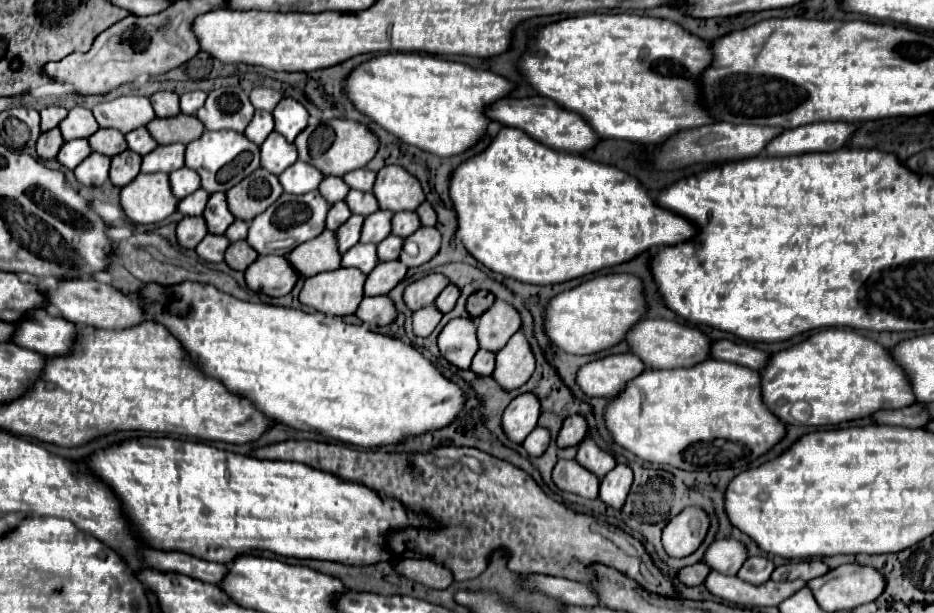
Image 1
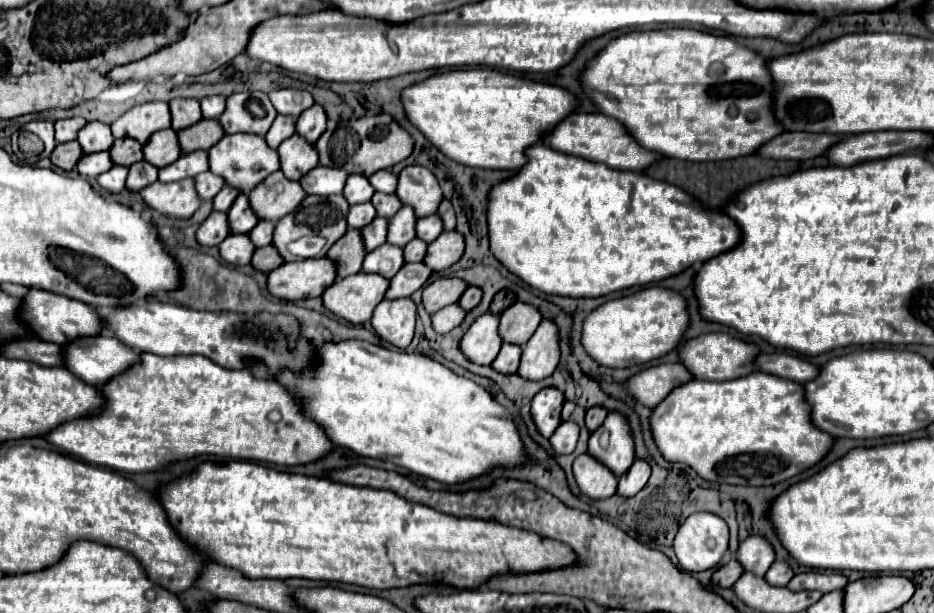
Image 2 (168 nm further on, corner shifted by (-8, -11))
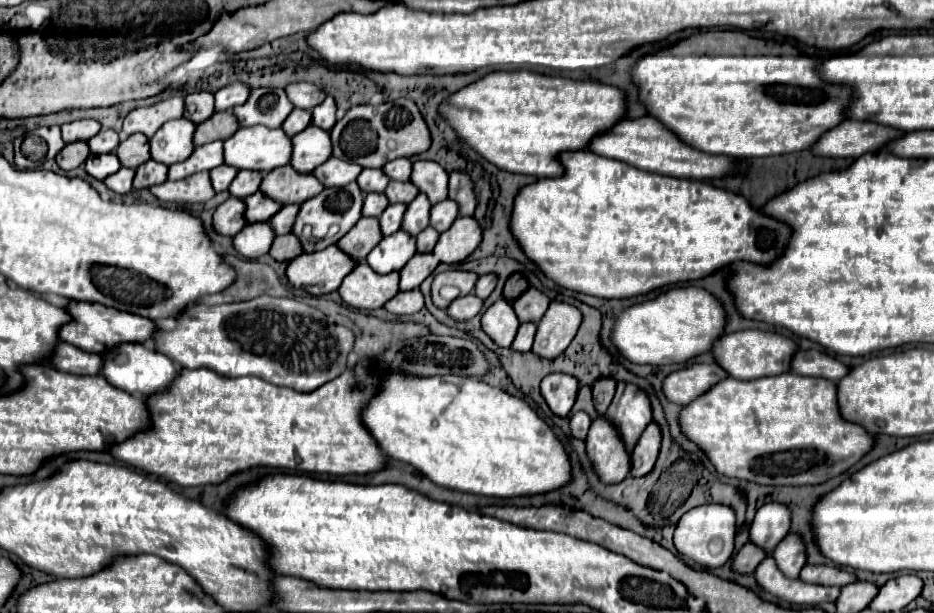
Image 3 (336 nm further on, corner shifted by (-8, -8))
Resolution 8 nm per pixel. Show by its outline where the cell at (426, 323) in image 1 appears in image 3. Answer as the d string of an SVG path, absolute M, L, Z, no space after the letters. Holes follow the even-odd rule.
M467 294L467 296L459 296L451 302L451 306L447 308L449 316L455 320L469 320L473 316L477 316L483 308L483 300L477 298L475 294Z

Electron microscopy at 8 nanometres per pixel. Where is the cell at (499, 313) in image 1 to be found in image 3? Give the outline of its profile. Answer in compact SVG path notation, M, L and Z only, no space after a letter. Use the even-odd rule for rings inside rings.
M529 288L525 294L521 294L513 302L513 308L515 308L521 322L539 322L543 318L543 314L547 312L549 302L551 300L543 292Z

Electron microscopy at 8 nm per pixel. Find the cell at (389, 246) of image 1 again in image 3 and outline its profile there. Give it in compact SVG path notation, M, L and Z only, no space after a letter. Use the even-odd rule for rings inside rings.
M425 228L419 236L417 236L417 252L431 252L435 248L439 240L439 232L435 232L435 228Z

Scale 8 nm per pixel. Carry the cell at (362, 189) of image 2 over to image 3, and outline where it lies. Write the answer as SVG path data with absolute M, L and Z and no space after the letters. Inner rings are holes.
M381 168L377 170L363 170L357 178L361 190L367 194L367 192L385 192L387 184L389 184L389 176L385 176L385 172Z

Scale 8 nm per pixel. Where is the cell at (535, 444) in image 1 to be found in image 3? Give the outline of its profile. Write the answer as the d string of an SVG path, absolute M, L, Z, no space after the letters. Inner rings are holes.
M577 412L571 418L571 434L573 434L573 438L585 440L587 438L587 432L589 432L589 426L591 426L589 414L587 412Z

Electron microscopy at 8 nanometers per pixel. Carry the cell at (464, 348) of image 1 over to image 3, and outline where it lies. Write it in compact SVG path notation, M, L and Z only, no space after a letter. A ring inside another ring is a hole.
M499 298L485 314L483 314L483 330L499 344L509 348L513 344L513 338L519 330L519 318L515 316L513 304L505 298Z

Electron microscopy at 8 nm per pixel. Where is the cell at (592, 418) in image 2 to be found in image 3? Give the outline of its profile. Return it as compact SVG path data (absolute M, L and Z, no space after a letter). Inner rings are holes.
M603 376L603 380L595 380L593 384L593 402L599 414L607 412L611 400L615 394L615 380L611 380L609 376Z

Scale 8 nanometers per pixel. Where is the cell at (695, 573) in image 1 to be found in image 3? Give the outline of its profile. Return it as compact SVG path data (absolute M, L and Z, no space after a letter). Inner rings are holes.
M747 542L741 550L739 550L739 554L735 556L735 562L733 562L733 568L737 570L737 572L755 572L755 568L767 558L769 554L763 550L763 548L759 548L759 546L755 546L753 542Z

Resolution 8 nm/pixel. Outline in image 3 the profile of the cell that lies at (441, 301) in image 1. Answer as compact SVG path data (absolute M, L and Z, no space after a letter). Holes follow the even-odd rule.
M485 274L485 276L479 276L477 280L477 286L475 286L475 294L479 298L487 298L493 290L495 290L495 284L497 284L497 276L495 274Z

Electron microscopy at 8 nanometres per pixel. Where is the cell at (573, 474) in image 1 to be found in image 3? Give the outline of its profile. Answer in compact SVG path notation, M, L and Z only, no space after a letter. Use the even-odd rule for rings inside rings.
M597 416L597 420L591 424L587 436L587 454L595 464L597 476L605 484L617 484L629 476L631 454L615 424L611 424L605 416Z

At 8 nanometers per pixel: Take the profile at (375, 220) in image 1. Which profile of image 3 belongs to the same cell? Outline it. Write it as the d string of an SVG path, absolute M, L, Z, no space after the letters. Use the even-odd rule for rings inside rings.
M423 192L417 194L417 198L409 204L405 212L403 230L409 232L411 236L417 236L419 232L423 232L429 226L429 210L431 210L431 202L427 200L427 196Z

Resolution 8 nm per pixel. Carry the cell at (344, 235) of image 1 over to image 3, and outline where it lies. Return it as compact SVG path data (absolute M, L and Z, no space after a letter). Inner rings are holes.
M389 204L387 210L381 214L381 232L383 236L389 236L401 228L403 214L407 210L407 204Z

